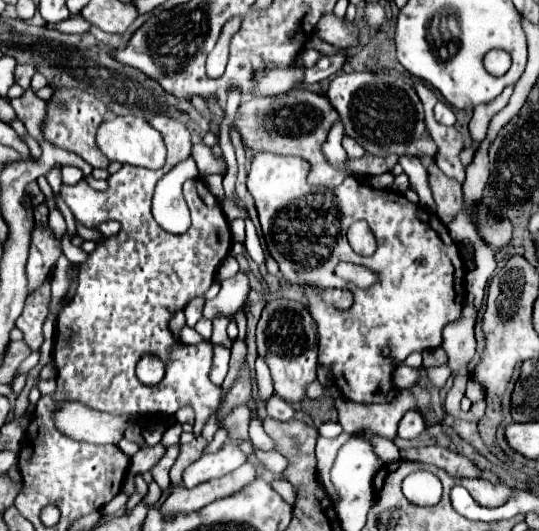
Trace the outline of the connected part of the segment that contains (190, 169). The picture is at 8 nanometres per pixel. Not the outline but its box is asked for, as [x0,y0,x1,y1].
[152,155,199,233]

